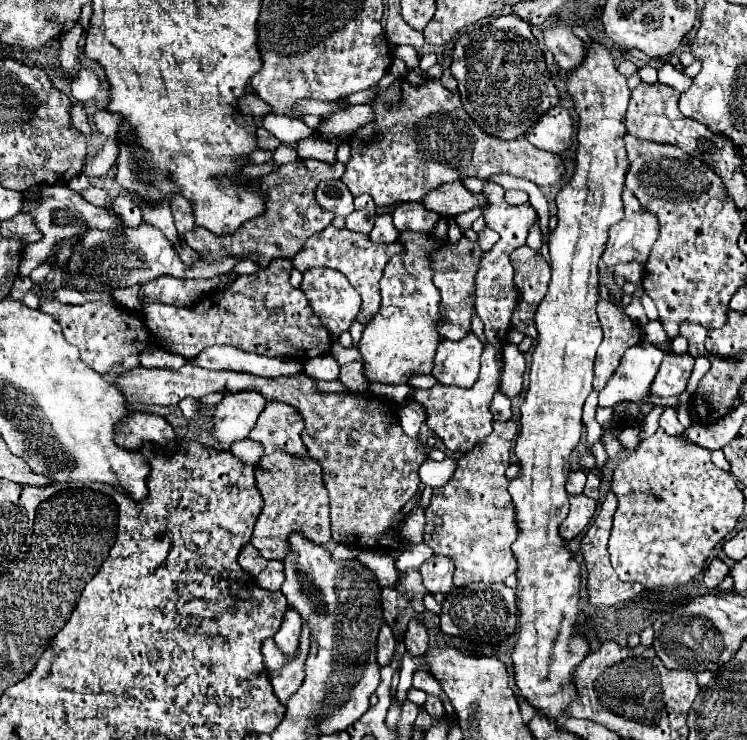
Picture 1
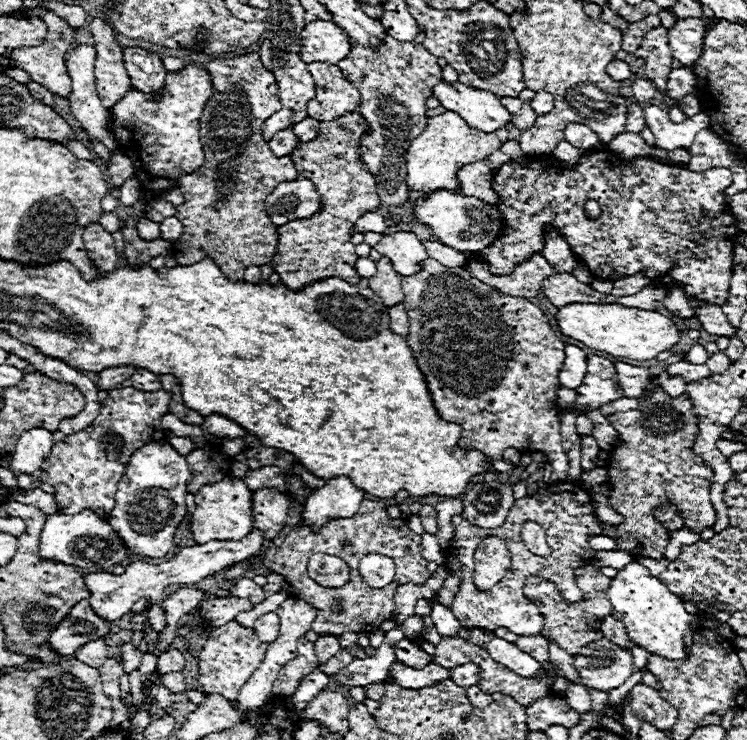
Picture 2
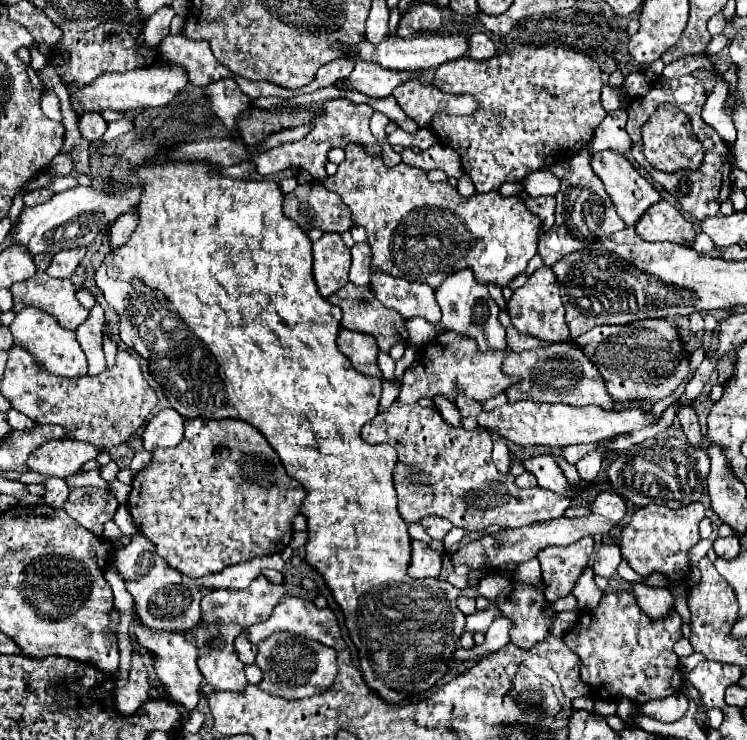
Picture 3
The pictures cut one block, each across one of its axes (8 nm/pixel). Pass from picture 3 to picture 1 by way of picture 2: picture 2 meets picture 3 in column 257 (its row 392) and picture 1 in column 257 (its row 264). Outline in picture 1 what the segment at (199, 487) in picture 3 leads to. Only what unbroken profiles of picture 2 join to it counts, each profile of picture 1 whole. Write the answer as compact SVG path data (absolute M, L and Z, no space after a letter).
M268 402L248 438L264 446L264 456L272 454L274 450L282 450L304 458L306 448L300 440L302 428L302 416L292 406L284 402Z

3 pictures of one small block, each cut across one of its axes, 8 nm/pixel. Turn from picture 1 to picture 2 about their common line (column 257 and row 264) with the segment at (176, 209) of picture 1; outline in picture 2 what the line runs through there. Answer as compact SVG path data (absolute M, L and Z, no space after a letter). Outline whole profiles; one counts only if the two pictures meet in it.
M250 52L230 60L212 60L206 68L214 84L214 94L200 120L206 158L202 168L180 176L178 188L186 202L178 206L176 218L182 222L184 232L174 242L174 248L182 254L196 254L178 254L176 260L180 266L212 258L226 278L240 282L248 266L262 266L276 254L278 228L270 222L264 202L276 184L296 180L296 168L290 154L282 158L270 154L268 142L262 140L262 126L254 124L254 120L270 118L270 100L274 100L274 88L278 88L272 72L264 68L260 54Z

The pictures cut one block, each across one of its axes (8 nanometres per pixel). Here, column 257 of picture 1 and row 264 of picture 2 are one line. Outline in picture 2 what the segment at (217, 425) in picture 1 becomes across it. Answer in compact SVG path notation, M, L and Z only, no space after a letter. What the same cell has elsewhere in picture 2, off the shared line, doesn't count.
M394 232L388 236L382 236L382 242L374 246L382 256L390 258L392 266L400 276L412 276L420 272L420 262L428 258L428 252L424 244L416 238L416 234L410 232Z

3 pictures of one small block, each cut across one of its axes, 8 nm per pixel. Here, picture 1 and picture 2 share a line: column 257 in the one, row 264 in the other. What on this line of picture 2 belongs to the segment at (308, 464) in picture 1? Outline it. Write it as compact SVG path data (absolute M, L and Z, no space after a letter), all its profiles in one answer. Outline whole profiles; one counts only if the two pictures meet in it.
M540 254L532 256L532 260L516 266L512 276L492 276L488 272L488 264L476 262L474 258L468 260L468 270L472 270L472 276L476 276L480 282L484 282L500 292L506 292L510 296L520 296L520 298L536 296L542 288L542 280L554 274L552 266Z

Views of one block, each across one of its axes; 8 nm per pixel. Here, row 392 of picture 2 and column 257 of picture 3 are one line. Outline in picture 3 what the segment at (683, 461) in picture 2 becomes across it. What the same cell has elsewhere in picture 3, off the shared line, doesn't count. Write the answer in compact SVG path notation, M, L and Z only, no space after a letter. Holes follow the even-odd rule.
M274 632L272 636L268 636L266 640L258 644L256 666L264 674L258 688L264 690L266 694L284 698L286 686L302 686L296 692L312 694L314 690L310 686L330 686L332 684L334 674L336 674L336 652L320 642L298 638L296 634L290 634L290 632ZM286 666L296 666L296 668L286 668Z

